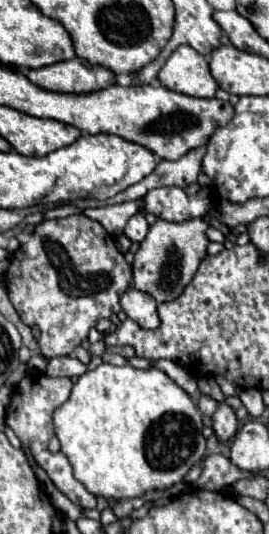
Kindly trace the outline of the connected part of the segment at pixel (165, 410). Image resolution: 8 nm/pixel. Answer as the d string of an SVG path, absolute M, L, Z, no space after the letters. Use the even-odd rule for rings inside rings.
M100 364L78 378L70 398L54 414L56 436L62 452L70 460L74 478L86 486L94 496L104 498L136 498L148 490L164 490L182 482L186 472L206 452L206 438L202 436L202 414L192 398L162 370L140 370L134 366Z

